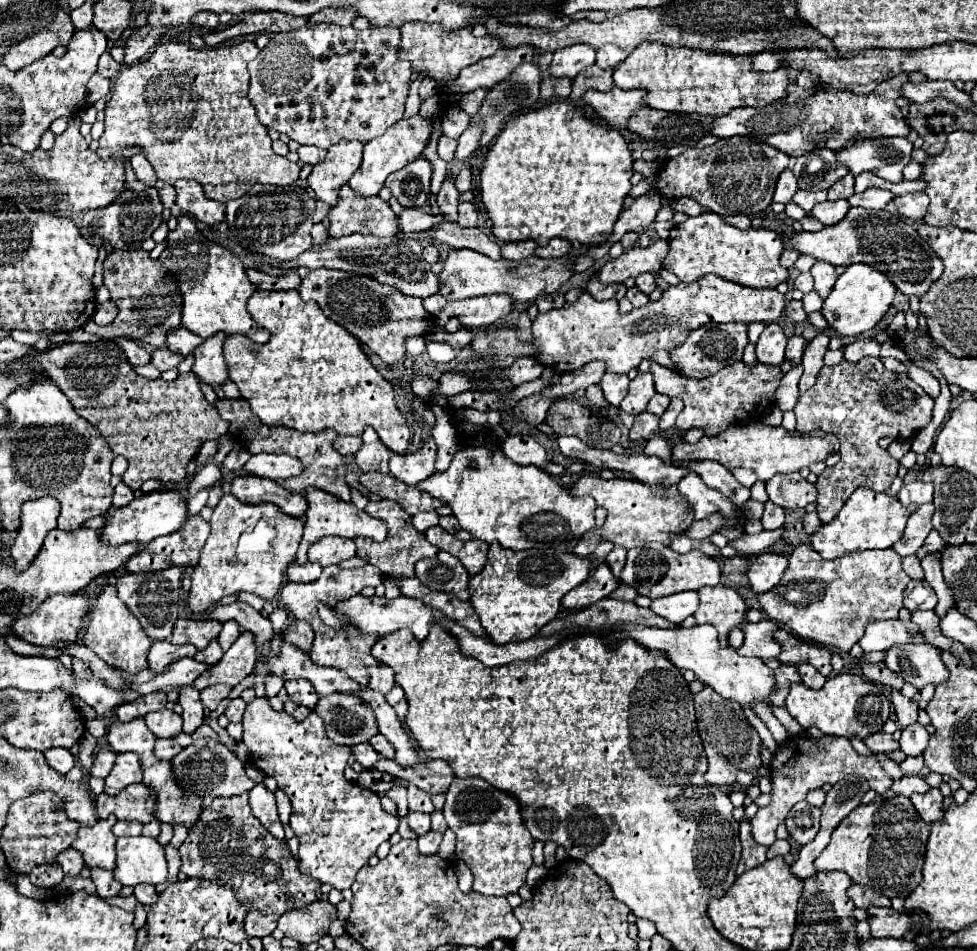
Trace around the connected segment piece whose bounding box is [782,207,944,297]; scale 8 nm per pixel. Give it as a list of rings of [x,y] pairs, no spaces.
[[[850,207],[848,215],[836,225],[824,227],[818,233],[792,233],[782,237],[784,249],[796,249],[802,255],[810,255],[828,261],[834,267],[848,267],[852,263],[874,263],[874,269],[886,273],[890,281],[904,295],[924,295],[928,287],[942,275],[944,265],[930,249],[930,245],[916,233],[912,223],[902,217],[894,217],[888,209],[870,211],[864,207]]]

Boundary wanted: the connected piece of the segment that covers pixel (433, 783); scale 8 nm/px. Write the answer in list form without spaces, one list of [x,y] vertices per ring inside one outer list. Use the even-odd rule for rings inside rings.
[[[384,759],[384,761],[378,761],[378,765],[374,769],[378,769],[380,773],[390,773],[392,777],[406,779],[408,783],[424,789],[428,795],[448,791],[448,785],[450,785],[450,781],[454,777],[450,765],[446,761],[442,761],[442,759],[422,761],[416,767],[406,767],[406,769],[396,765],[396,761]]]

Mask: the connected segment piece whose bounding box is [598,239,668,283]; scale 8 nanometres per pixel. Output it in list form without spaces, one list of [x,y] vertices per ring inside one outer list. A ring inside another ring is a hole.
[[[656,239],[648,247],[628,249],[618,259],[608,261],[598,271],[598,277],[602,283],[622,283],[628,277],[638,277],[642,273],[658,273],[666,253],[668,253],[668,241]]]

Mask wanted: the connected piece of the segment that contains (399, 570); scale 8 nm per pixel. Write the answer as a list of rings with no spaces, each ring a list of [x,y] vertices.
[[[370,501],[366,507],[366,513],[378,519],[384,519],[388,525],[388,537],[382,543],[372,543],[372,545],[358,545],[358,557],[366,559],[370,565],[378,567],[384,575],[388,577],[414,577],[414,565],[416,561],[424,559],[424,557],[436,557],[438,547],[430,545],[424,537],[424,533],[416,531],[412,525],[412,517],[404,513],[402,507],[398,507],[398,503],[394,501]]]

